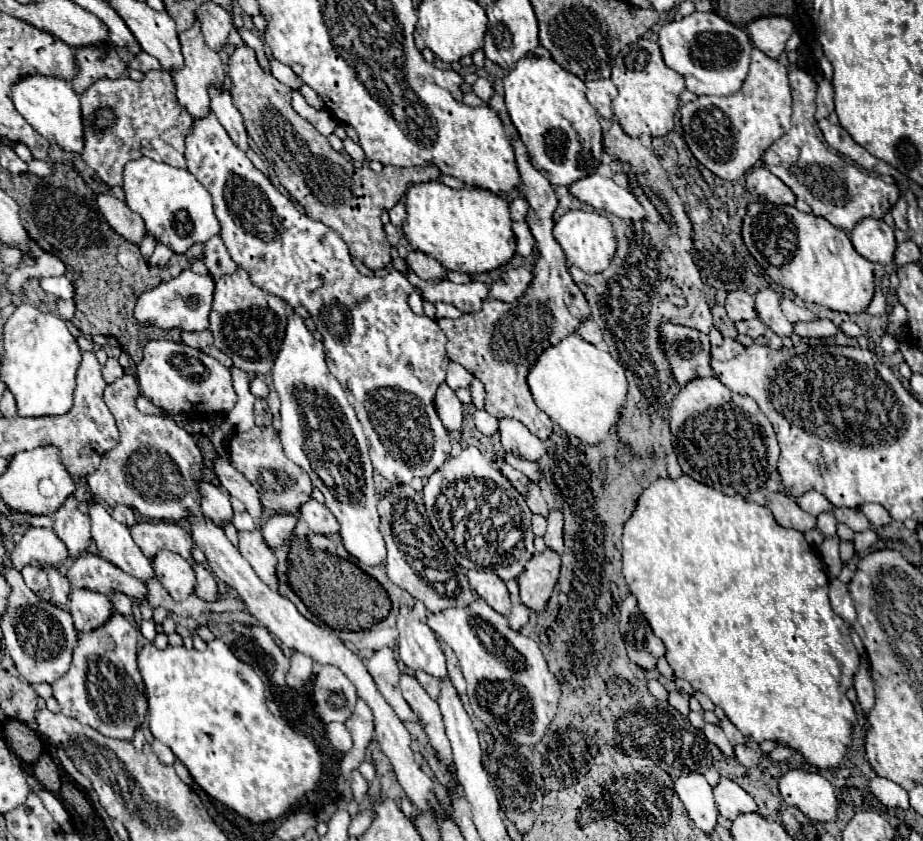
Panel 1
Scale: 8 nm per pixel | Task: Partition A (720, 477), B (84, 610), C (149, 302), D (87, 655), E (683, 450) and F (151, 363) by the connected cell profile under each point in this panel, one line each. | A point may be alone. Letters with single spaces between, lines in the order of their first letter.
A E
B
C
D
F

